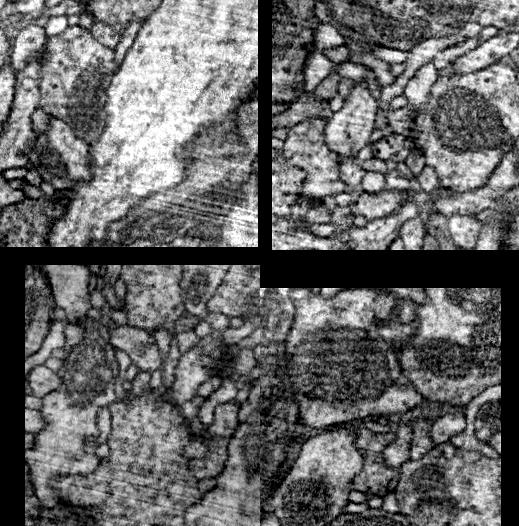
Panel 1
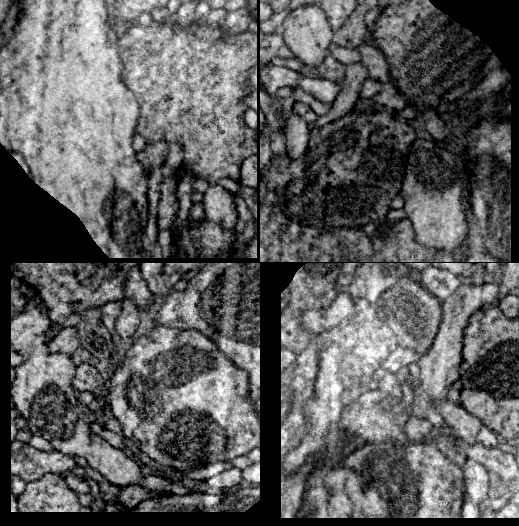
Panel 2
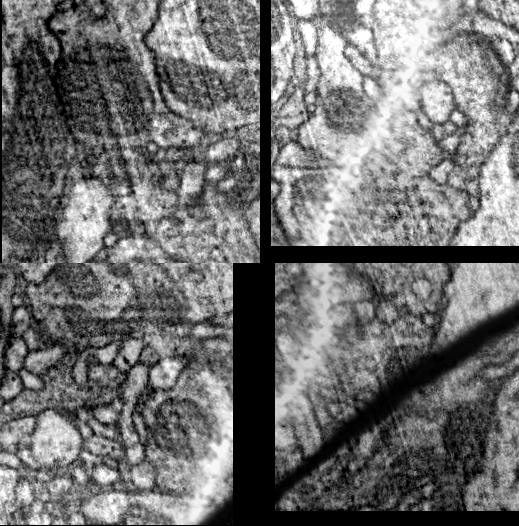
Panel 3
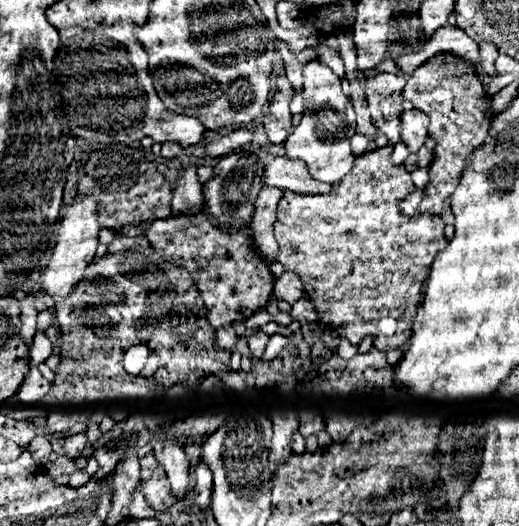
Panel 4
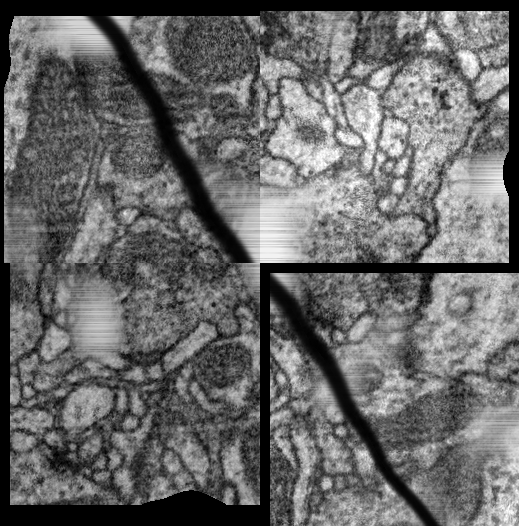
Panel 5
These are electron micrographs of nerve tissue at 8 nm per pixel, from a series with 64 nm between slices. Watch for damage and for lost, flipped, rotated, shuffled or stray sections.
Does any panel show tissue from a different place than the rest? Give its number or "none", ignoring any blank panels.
none

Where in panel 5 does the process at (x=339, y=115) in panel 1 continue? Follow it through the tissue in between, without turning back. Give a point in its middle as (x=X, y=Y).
(x=90, y=403)

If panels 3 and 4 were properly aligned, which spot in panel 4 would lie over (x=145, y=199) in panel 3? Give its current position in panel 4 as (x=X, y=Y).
(x=138, y=199)

